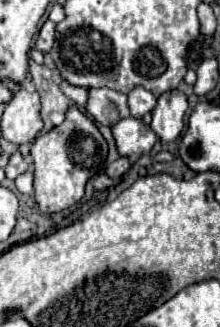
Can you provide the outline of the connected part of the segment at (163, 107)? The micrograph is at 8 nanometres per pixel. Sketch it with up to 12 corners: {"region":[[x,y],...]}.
{"region":[[178,89],[158,97],[150,127],[162,143],[180,137],[188,97]]}

